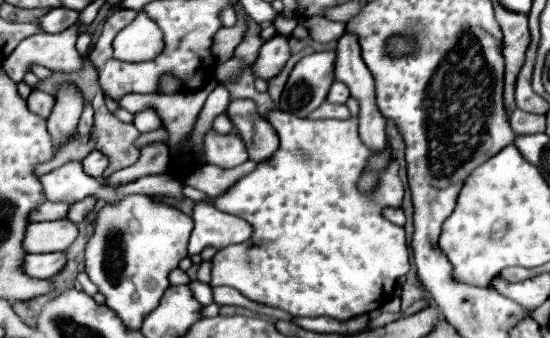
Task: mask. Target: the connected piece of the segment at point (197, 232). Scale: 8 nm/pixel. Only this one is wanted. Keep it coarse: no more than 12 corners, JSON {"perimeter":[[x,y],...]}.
{"perimeter":[[193,204],[189,256],[221,250],[251,236],[245,220]]}

